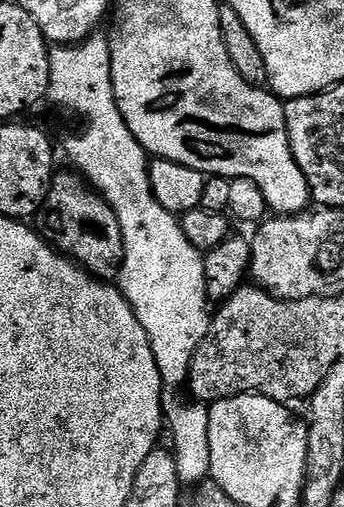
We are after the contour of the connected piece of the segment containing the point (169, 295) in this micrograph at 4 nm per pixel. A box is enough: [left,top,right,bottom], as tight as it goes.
[47,34,210,486]

